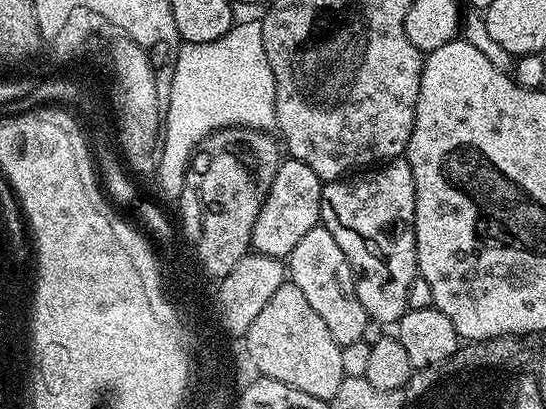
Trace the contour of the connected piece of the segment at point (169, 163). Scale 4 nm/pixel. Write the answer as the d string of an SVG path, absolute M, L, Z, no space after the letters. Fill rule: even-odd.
M257 20L238 21L227 36L219 36L219 40L207 44L187 42L176 51L165 121L165 143L155 175L162 199L180 199L193 151L207 135L228 126L266 132L277 128L275 76L271 64L267 64L267 52L263 52L263 32Z

